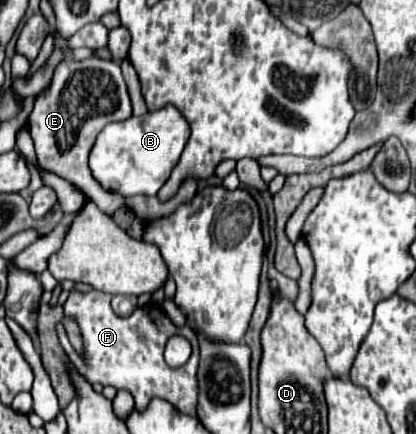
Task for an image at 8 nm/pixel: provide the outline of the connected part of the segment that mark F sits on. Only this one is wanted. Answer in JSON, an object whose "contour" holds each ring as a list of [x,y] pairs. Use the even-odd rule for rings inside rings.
{"contour":[[[71,289],[69,299],[63,305],[63,311],[67,317],[73,317],[79,321],[81,333],[83,333],[83,345],[85,345],[85,359],[75,353],[71,347],[67,333],[61,323],[57,323],[57,335],[61,341],[61,347],[65,349],[71,363],[77,367],[77,371],[89,381],[89,383],[101,383],[103,387],[111,385],[115,389],[125,389],[133,395],[135,407],[139,411],[145,411],[149,401],[153,397],[161,397],[169,401],[173,407],[177,407],[185,415],[197,417],[197,367],[199,367],[199,341],[195,331],[189,325],[177,327],[171,323],[171,319],[165,315],[161,305],[149,303],[141,309],[137,309],[129,317],[119,317],[111,309],[111,295],[99,293],[99,291],[87,291],[81,293],[77,289]],[[173,335],[183,335],[193,345],[193,353],[189,361],[183,367],[169,367],[163,359],[165,343]]]}

